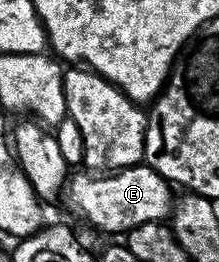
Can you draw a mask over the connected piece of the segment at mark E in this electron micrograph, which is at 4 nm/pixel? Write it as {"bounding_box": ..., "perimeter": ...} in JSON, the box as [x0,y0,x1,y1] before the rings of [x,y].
{"bounding_box":[66,165,174,235],"perimeter":[[[146,165],[128,166],[125,170],[105,173],[97,176],[92,172],[84,174],[73,173],[66,183],[66,198],[68,194],[68,206],[84,222],[97,226],[104,234],[127,235],[128,231],[138,228],[147,222],[158,222],[167,219],[174,209],[173,187],[154,168]]]}

